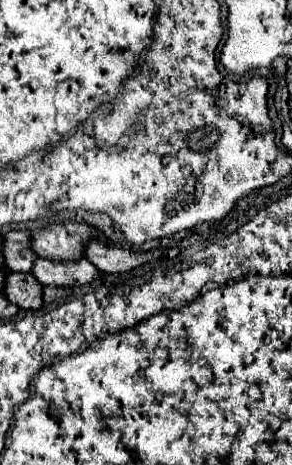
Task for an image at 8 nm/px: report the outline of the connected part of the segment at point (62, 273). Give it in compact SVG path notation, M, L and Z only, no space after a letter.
M38 258L34 262L32 274L42 286L84 286L100 276L100 270L88 262L86 258L76 262L52 262L46 258Z

